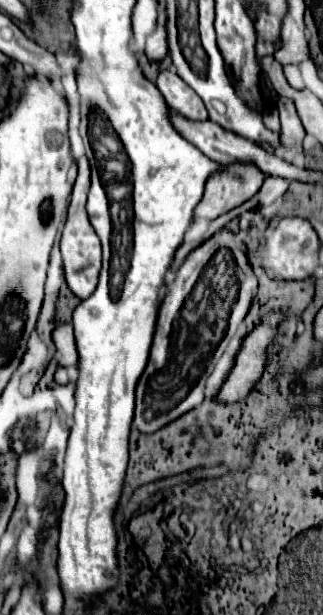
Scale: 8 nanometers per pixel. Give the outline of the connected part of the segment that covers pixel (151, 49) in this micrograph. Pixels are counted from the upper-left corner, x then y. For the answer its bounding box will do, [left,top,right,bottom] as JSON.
[146,16,168,60]

